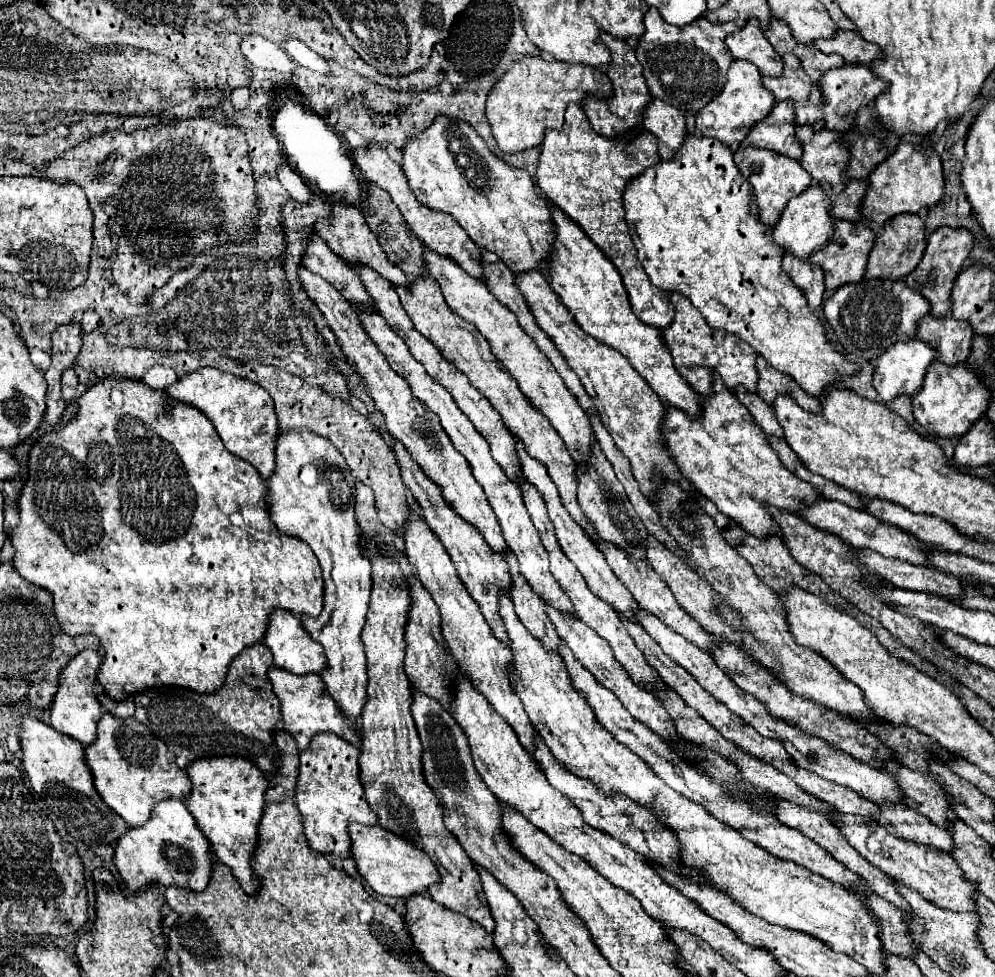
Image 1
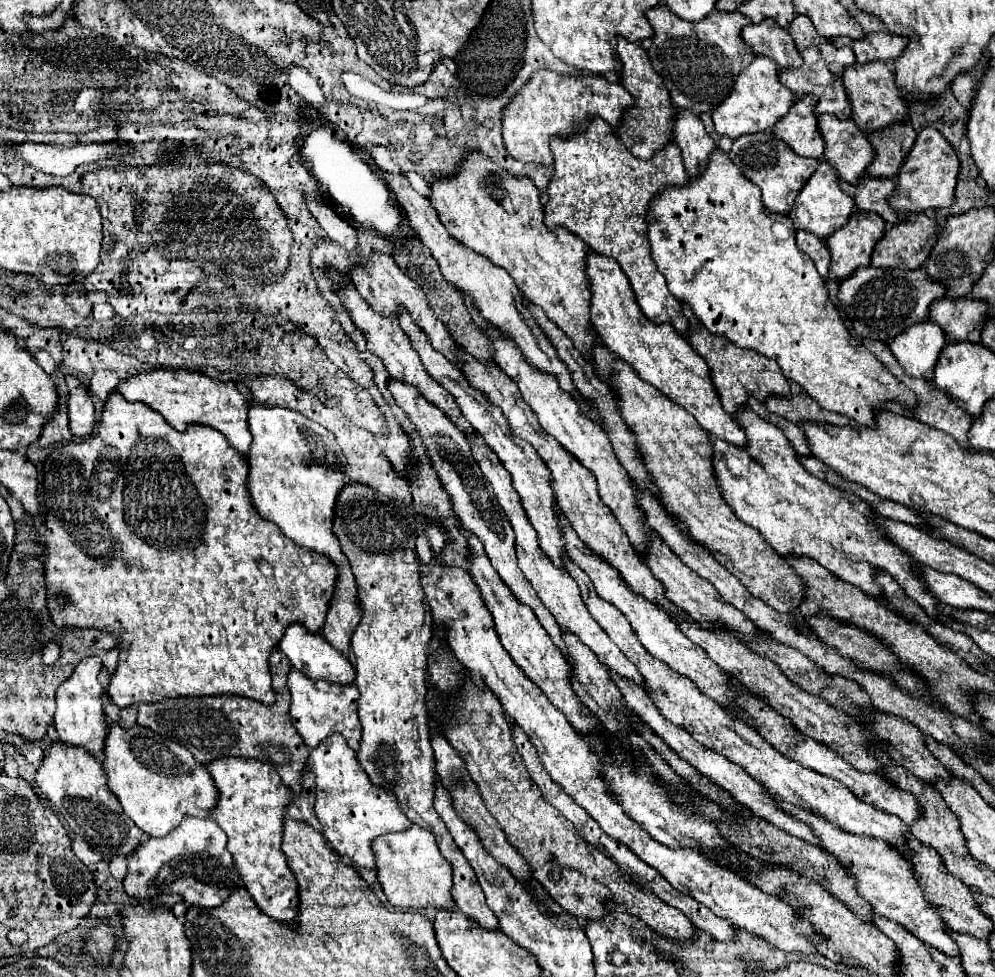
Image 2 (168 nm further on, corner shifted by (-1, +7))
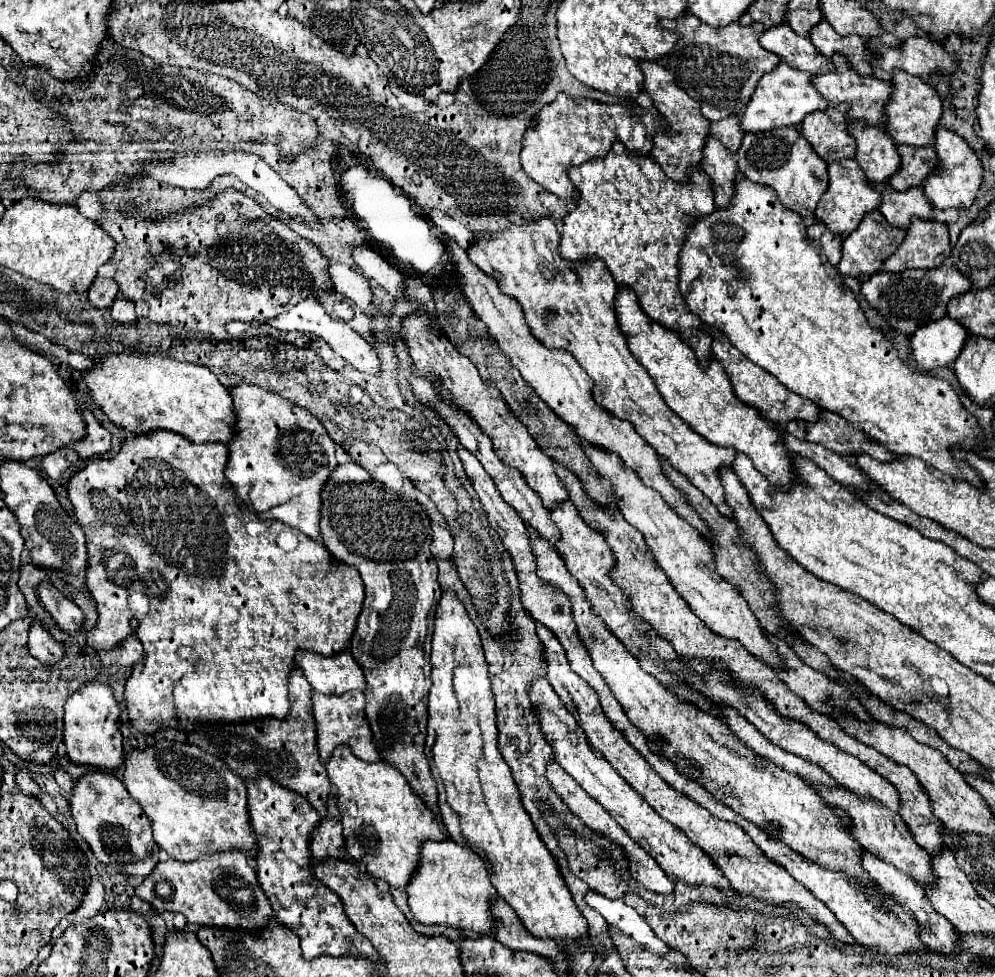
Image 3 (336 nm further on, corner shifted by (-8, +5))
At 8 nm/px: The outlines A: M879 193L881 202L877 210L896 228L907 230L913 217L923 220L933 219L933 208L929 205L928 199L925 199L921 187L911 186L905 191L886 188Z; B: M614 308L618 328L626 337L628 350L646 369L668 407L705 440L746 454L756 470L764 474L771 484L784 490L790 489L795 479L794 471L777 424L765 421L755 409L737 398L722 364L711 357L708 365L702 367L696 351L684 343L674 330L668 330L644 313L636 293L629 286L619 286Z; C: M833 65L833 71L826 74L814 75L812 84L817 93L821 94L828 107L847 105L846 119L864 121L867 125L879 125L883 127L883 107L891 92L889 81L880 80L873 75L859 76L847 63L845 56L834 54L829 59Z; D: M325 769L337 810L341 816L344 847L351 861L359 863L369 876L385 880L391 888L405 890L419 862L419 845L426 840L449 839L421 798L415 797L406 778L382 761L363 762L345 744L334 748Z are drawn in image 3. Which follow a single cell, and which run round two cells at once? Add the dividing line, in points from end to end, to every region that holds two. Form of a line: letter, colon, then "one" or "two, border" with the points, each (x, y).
A: one
B: one
C: one
D: one

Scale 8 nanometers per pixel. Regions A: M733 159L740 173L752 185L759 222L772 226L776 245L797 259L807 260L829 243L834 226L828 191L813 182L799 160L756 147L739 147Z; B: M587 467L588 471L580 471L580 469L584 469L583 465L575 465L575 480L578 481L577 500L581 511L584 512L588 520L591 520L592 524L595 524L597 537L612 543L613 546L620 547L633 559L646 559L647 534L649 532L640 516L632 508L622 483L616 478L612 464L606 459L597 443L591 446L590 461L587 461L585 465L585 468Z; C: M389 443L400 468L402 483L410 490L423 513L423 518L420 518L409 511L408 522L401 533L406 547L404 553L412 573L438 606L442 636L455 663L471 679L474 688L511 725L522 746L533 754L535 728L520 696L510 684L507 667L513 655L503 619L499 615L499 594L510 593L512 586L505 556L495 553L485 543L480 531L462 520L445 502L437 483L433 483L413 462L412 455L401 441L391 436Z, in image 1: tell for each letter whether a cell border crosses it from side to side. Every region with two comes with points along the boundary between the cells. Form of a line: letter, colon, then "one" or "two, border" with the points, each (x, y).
A: two, border (813, 183), (787, 202), (780, 212), (779, 218), (772, 226)
B: one
C: two, border (423, 518), (443, 545), (457, 576), (479, 607), (492, 633), (508, 644)

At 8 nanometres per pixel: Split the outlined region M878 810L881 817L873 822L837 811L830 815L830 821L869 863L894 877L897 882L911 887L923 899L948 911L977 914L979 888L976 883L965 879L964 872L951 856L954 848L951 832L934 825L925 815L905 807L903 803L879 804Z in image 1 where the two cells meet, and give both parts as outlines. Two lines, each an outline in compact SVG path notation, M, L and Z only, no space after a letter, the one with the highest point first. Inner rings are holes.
M903 803L879 804L878 810L881 811L881 817L877 819L877 822L886 828L890 835L924 845L932 850L940 851L941 854L952 854L954 846L951 832L934 825L925 815L905 807Z
M835 812L830 815L830 821L837 827L848 843L859 851L862 857L868 859L873 866L879 867L884 873L894 877L897 882L911 887L920 893L923 899L935 904L938 908L948 911L967 912L977 914L976 898L979 888L976 883L965 879L964 872L957 866L955 859L948 854L932 850L924 845L911 843L905 839L897 839L890 835L886 828L877 821Z

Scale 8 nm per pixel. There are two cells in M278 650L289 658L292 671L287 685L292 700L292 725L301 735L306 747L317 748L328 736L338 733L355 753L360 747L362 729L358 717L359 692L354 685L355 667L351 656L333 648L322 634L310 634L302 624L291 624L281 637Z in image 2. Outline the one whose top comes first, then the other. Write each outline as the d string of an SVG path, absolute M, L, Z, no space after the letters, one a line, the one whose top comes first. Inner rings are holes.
M291 624L286 629L285 635L281 637L278 644L278 650L289 658L292 669L299 670L310 680L323 680L343 686L354 684L356 672L351 656L333 648L328 640L323 638L322 634L310 634L302 627L302 624Z
M292 669L287 679L287 685L292 700L290 701L290 715L292 725L301 735L306 747L317 748L328 736L338 733L345 737L346 744L355 753L360 747L362 729L358 717L359 692L354 684L347 686L328 683L323 680L310 680L299 670Z

